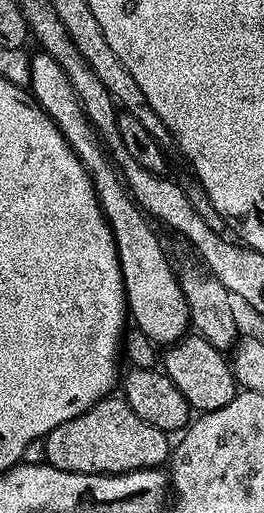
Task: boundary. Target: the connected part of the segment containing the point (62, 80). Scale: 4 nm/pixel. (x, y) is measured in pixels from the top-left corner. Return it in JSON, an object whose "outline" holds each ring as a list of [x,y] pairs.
{"outline":[[[38,51],[29,61],[31,76],[27,85],[32,99],[52,118],[63,138],[73,148],[73,153],[81,159],[89,171],[93,188],[97,192],[105,220],[111,226],[115,246],[119,254],[119,266],[123,274],[125,302],[135,323],[136,331],[147,334],[147,338],[157,346],[176,344],[190,331],[189,307],[181,289],[178,273],[169,265],[169,256],[161,245],[159,237],[153,233],[146,213],[138,207],[123,183],[118,169],[105,157],[102,141],[95,131],[82,103],[75,94],[65,68],[51,58],[51,54]]]}

